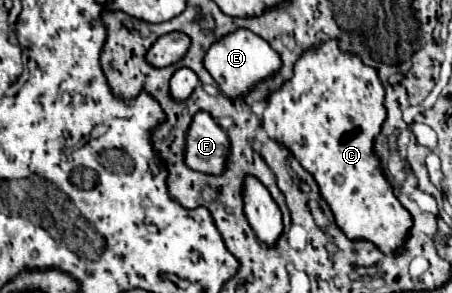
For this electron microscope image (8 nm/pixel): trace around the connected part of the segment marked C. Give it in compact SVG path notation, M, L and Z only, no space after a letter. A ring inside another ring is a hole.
M326 41L308 49L308 53L296 61L292 77L284 81L278 91L268 95L268 105L262 115L262 131L272 141L284 145L284 149L288 149L292 157L312 173L320 187L320 195L332 209L336 225L348 239L372 241L382 253L400 253L412 229L412 215L394 195L394 187L386 179L380 157L374 151L374 139L380 135L382 123L386 121L384 97L386 91L376 69L364 65L360 57L344 53L340 41Z

